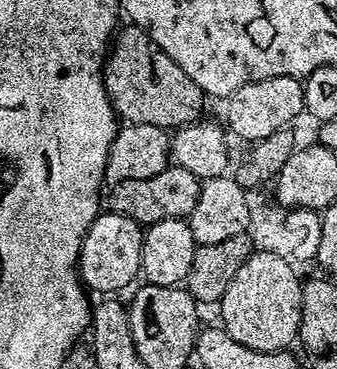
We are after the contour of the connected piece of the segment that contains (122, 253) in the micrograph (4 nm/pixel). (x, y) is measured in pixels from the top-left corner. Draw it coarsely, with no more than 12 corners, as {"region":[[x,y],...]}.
{"region":[[100,211],[79,251],[80,281],[119,294],[141,272],[144,229]]}

